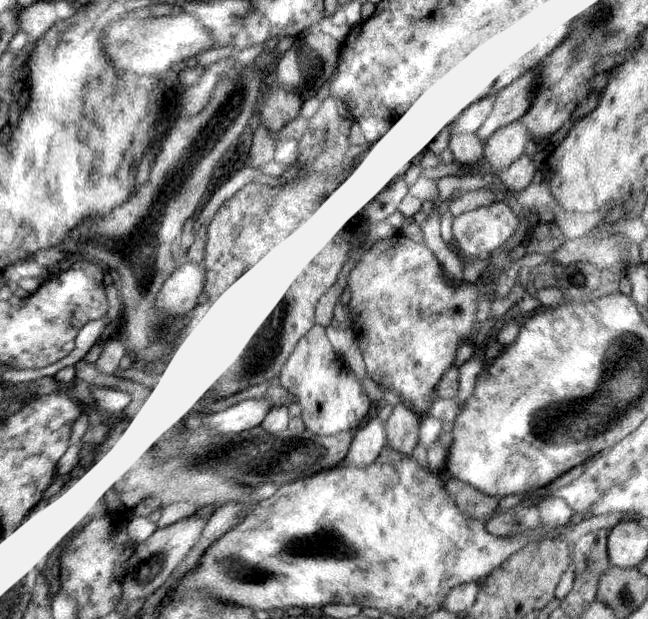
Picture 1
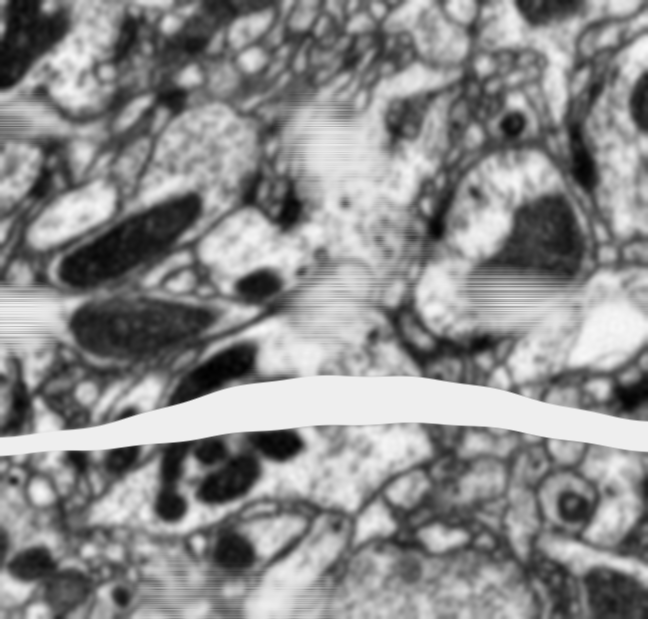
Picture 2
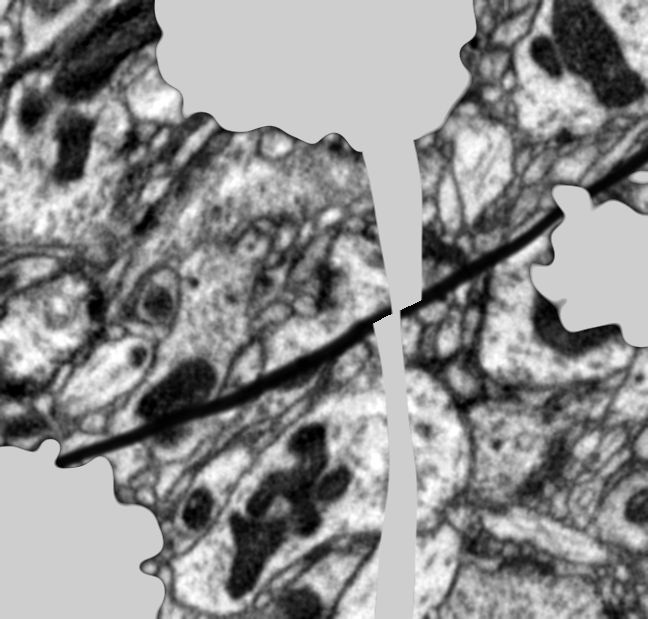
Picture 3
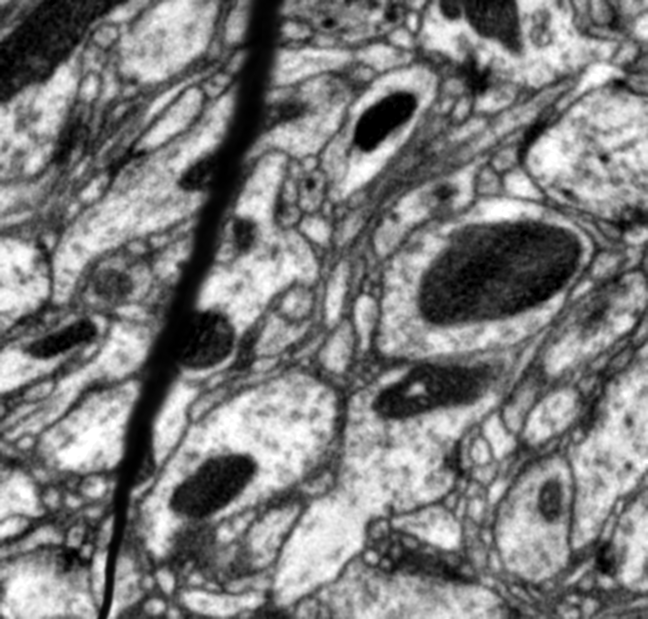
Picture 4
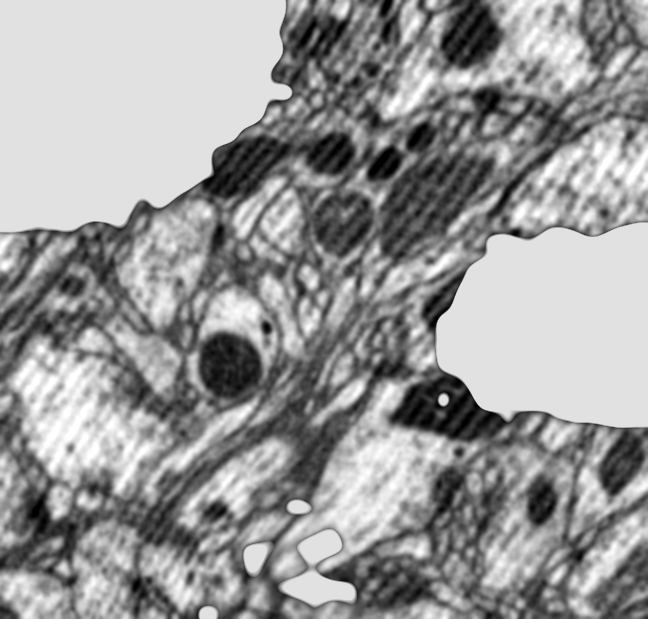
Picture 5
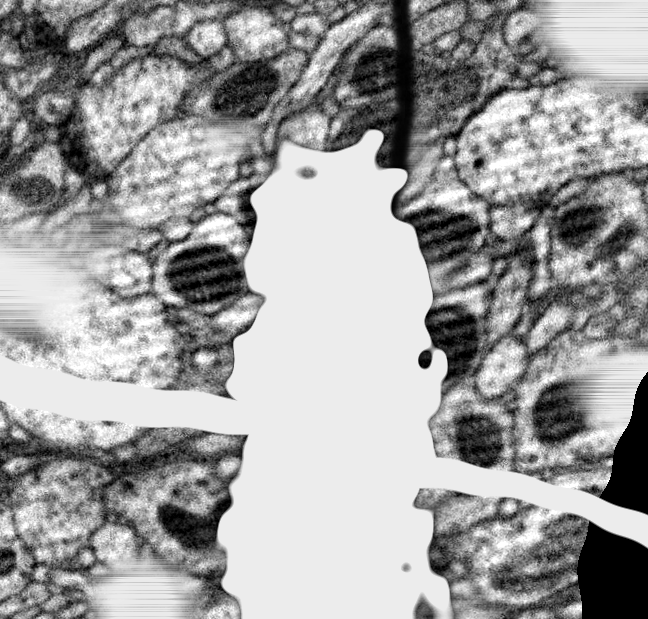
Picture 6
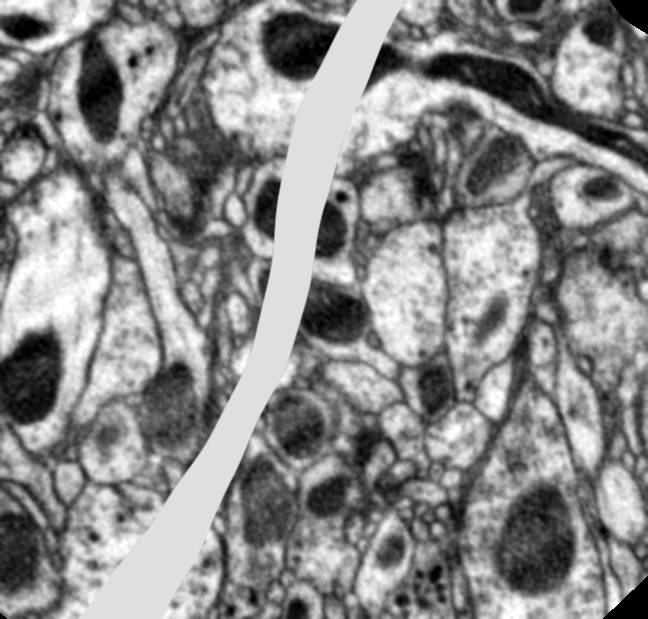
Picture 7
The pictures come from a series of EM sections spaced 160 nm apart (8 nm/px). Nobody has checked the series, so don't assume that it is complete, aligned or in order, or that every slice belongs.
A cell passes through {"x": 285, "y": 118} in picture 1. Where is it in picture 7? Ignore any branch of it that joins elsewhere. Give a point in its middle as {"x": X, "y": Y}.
{"x": 459, "y": 438}

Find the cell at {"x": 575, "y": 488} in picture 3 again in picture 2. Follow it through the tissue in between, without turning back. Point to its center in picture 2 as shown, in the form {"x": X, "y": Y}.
{"x": 522, "y": 521}

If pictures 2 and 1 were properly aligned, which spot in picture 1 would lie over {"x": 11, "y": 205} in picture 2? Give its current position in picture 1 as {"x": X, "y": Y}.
{"x": 92, "y": 317}

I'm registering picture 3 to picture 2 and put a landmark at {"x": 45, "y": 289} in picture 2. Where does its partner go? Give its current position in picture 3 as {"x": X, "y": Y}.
{"x": 124, "y": 426}

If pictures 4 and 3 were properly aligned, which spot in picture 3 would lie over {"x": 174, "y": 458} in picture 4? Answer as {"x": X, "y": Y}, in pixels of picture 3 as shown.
{"x": 254, "y": 487}

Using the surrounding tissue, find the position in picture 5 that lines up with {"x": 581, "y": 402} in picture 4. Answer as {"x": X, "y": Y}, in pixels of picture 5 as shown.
{"x": 583, "y": 432}

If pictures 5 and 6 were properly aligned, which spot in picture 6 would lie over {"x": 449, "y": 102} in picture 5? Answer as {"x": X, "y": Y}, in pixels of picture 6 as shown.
{"x": 427, "y": 25}

